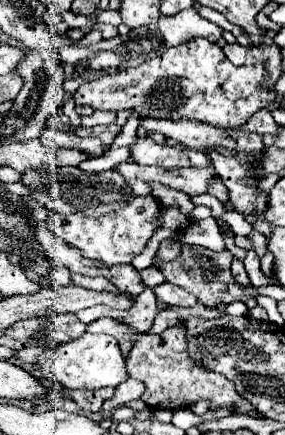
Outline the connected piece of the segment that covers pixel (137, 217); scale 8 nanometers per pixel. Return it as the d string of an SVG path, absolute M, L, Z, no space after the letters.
M136 197L128 205L118 207L100 217L86 217L82 213L62 215L62 213L48 213L46 221L50 223L52 231L60 235L66 243L82 249L88 259L98 259L108 265L116 263L130 263L136 255L142 253L152 231L158 227L158 211L160 203L154 197Z

